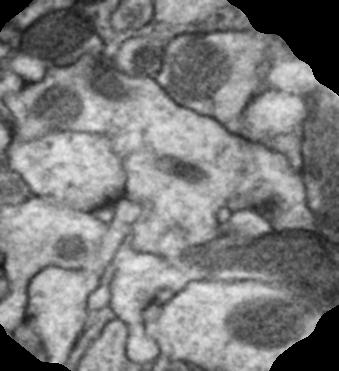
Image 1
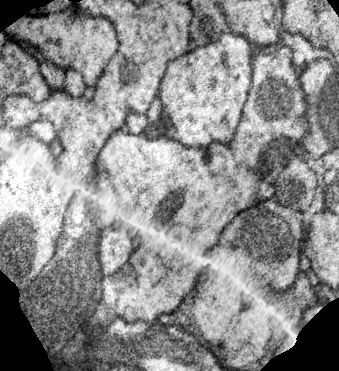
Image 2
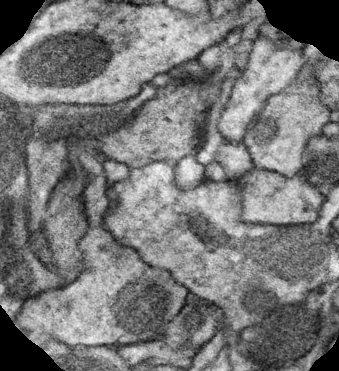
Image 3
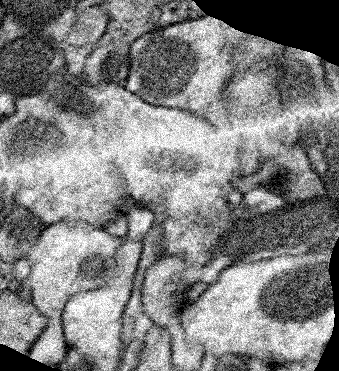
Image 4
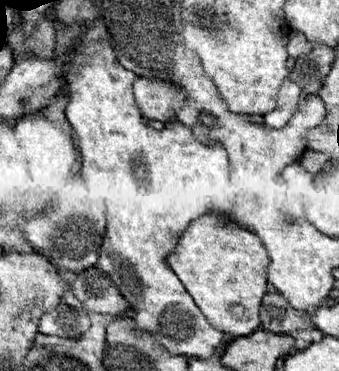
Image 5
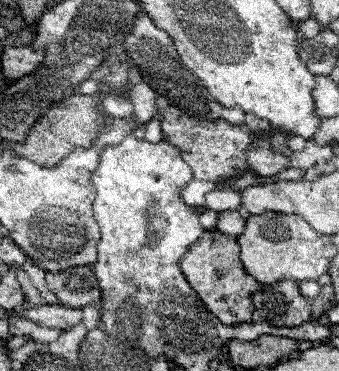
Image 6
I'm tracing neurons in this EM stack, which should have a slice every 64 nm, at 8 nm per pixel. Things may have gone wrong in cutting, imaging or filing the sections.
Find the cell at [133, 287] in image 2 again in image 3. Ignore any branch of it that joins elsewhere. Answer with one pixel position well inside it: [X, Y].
[247, 271]

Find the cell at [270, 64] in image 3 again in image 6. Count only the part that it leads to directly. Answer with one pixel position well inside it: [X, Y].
[330, 205]

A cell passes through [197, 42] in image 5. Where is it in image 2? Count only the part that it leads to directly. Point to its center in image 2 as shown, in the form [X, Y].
[8, 222]

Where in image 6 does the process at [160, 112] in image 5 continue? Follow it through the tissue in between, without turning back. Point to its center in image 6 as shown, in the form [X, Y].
[48, 211]

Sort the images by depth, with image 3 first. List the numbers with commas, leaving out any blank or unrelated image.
3, 6, 4, 1, 2, 5

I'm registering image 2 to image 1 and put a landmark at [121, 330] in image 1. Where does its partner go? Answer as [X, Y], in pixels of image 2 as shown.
[38, 96]

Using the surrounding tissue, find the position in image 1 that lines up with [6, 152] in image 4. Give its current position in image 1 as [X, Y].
[25, 113]

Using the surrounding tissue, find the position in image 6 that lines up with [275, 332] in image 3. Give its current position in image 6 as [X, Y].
[111, 356]

